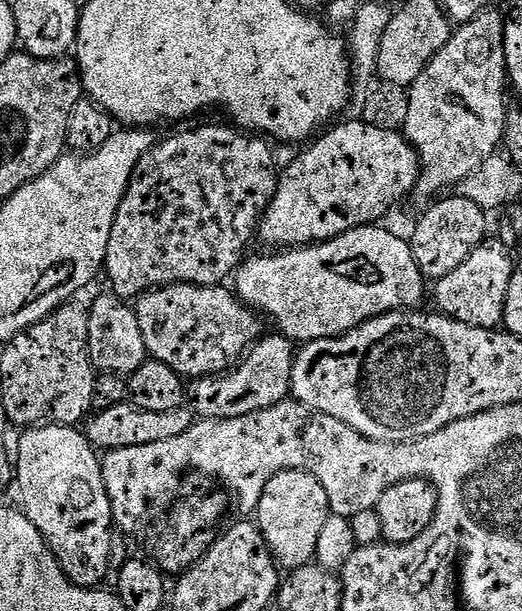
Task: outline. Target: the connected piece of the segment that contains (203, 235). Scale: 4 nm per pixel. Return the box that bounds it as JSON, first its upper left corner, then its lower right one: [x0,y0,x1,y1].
[105,126,280,300]

